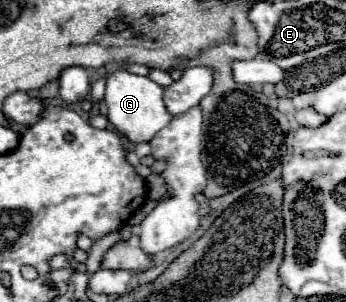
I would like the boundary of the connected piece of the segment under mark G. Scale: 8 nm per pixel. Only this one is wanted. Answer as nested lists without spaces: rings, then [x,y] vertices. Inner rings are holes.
[[[115,67],[107,73],[105,103],[107,103],[107,109],[109,109],[107,119],[131,143],[151,141],[151,137],[171,121],[171,115],[169,115],[165,103],[163,103],[163,87],[157,85],[155,81],[151,81],[149,77],[129,73],[121,67]]]

